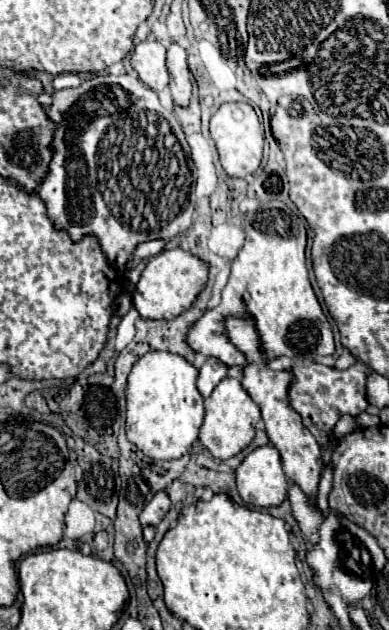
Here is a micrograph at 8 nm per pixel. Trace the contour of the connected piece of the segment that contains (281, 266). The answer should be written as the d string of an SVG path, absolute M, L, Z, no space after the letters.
M282 201L262 203L260 209L246 219L246 243L232 261L232 275L222 291L222 303L208 309L188 329L188 347L202 355L214 355L226 367L246 365L244 355L228 341L224 321L230 315L252 315L262 339L262 347L270 359L286 355L292 359L312 361L316 355L334 353L334 337L326 315L308 281L304 259L306 227L300 217Z

